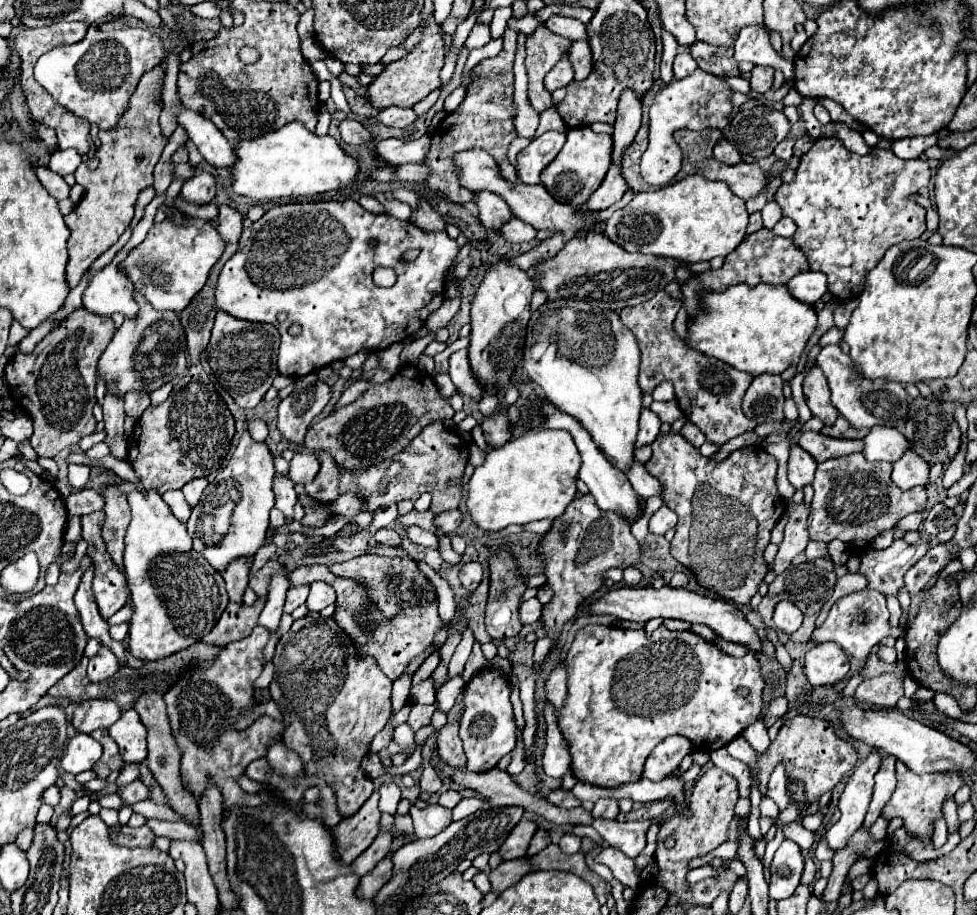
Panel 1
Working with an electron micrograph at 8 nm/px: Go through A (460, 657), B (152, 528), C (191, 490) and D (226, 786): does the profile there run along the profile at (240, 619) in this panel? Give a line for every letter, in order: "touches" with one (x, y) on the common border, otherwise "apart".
A: apart
B: touches (217, 621)
C: apart
D: touches (242, 637)

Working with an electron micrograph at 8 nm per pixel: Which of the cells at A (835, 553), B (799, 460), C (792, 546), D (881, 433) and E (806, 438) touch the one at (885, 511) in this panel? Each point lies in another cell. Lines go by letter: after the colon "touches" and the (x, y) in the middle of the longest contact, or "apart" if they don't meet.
A: touches (841, 541)
B: touches (814, 473)
C: touches (807, 525)
D: touches (875, 461)
E: touches (840, 456)

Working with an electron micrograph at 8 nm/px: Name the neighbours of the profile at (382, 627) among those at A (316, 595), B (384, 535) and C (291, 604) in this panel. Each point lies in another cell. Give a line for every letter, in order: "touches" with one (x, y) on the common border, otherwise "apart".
A: touches (329, 585)
B: apart
C: touches (300, 584)

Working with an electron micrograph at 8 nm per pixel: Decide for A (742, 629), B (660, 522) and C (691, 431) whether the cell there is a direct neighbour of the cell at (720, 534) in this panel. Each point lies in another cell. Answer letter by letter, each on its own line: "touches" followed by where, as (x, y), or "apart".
A: touches (728, 600)
B: touches (674, 512)
C: touches (689, 441)

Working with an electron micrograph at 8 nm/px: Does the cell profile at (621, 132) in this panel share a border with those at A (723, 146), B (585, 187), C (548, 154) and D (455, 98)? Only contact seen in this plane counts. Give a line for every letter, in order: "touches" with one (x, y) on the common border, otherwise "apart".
A: apart
B: touches (612, 148)
C: apart
D: apart

